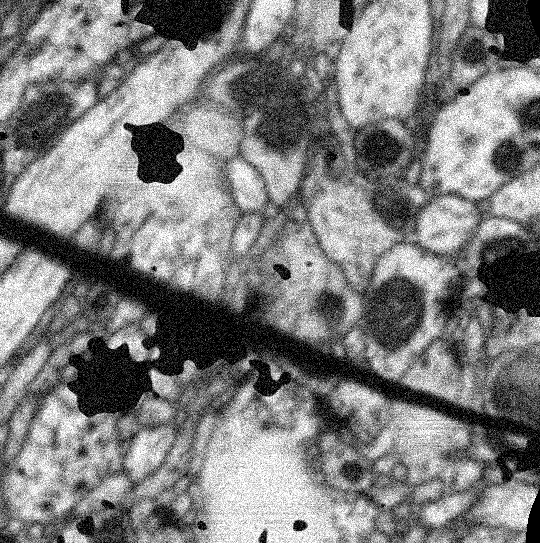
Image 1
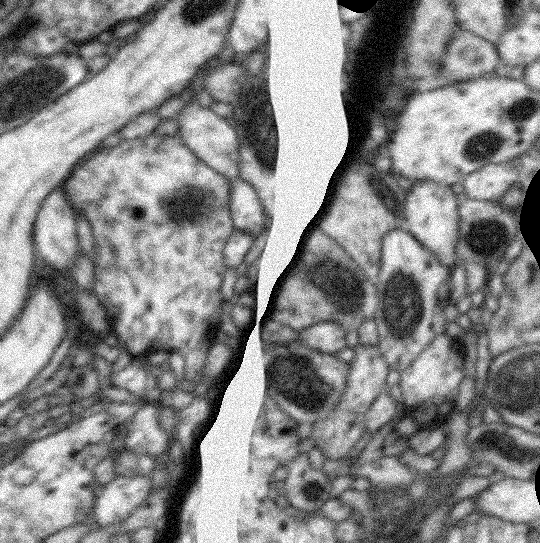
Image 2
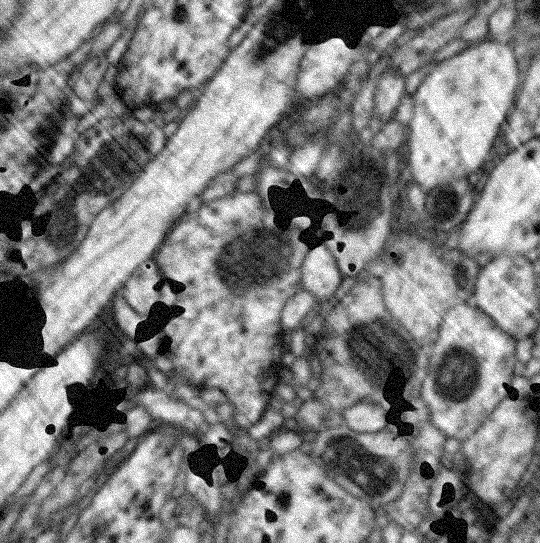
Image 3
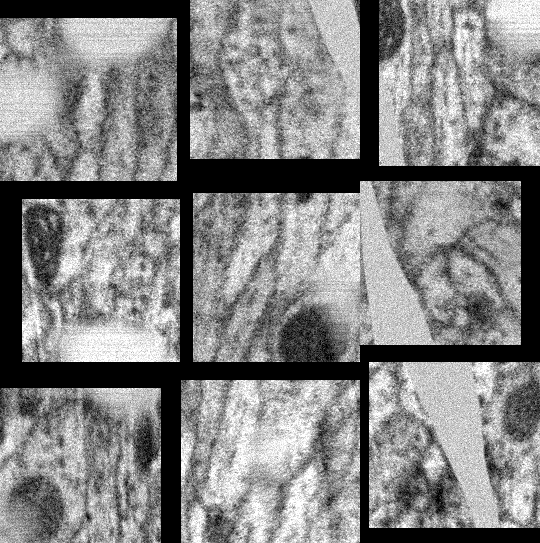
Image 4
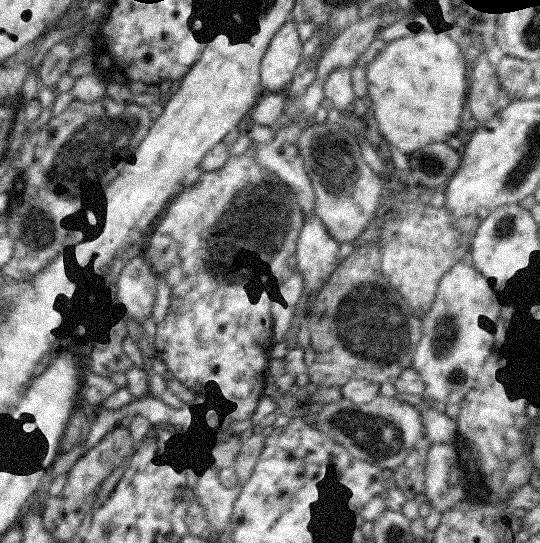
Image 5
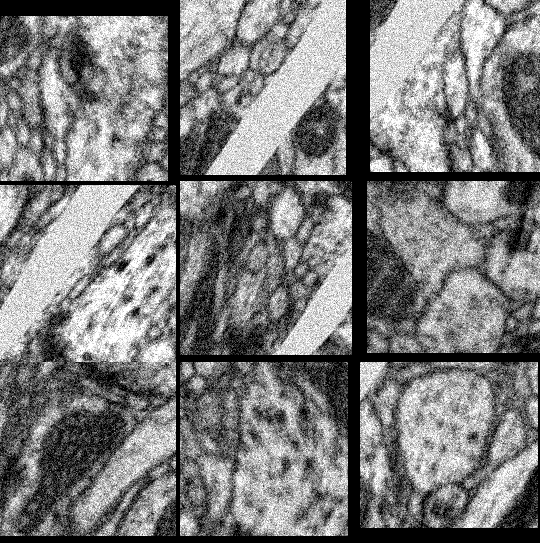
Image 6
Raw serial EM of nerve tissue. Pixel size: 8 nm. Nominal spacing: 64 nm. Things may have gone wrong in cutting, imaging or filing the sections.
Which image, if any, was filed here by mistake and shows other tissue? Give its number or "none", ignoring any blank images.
4

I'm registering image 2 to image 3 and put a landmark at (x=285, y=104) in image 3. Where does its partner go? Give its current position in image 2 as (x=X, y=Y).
(x=217, y=56)

